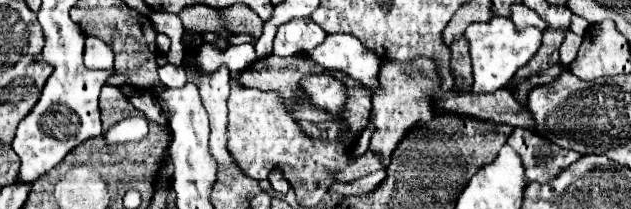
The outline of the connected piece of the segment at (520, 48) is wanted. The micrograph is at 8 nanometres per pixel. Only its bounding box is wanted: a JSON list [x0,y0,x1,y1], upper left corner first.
[466,17,542,93]

